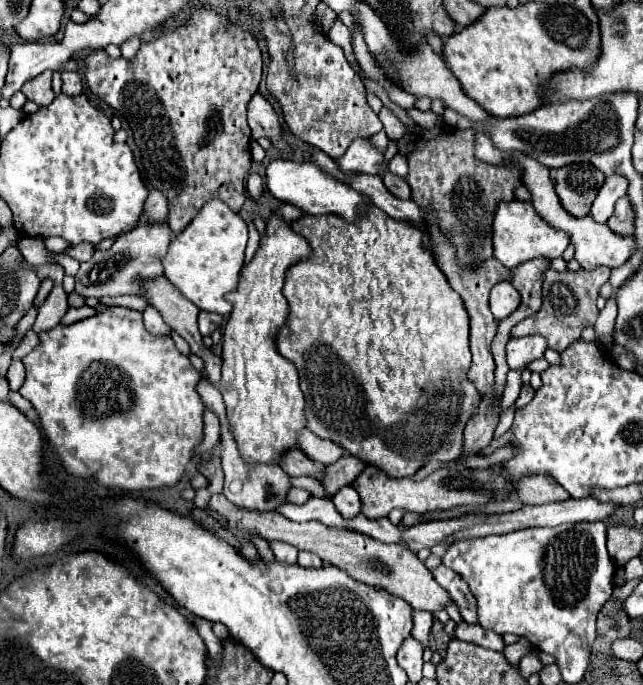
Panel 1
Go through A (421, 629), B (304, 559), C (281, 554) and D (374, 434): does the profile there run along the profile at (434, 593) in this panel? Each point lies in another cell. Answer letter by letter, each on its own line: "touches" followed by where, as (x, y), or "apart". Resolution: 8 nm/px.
A: touches (423, 610)
B: touches (313, 553)
C: touches (285, 542)
D: apart

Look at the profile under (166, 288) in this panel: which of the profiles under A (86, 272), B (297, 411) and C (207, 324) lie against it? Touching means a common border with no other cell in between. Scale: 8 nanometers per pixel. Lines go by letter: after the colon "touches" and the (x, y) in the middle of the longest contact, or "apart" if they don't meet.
A: touches (148, 279)
B: touches (220, 369)
C: touches (198, 325)

